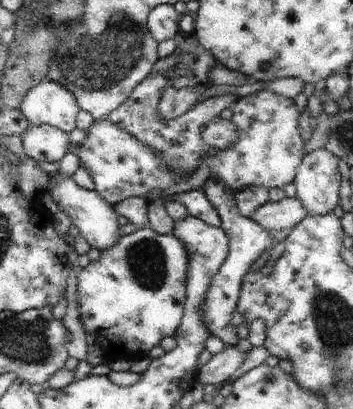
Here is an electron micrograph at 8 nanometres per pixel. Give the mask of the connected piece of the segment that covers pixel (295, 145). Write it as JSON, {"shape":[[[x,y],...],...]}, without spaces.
{"shape":[[[253,92],[240,98],[230,107],[228,114],[237,126],[237,142],[225,150],[208,149],[201,162],[209,168],[210,176],[223,180],[225,186],[235,193],[259,186],[265,189],[283,188],[294,184],[299,166],[306,157],[306,142],[299,131],[299,108],[291,98],[283,98],[275,92]]]}

